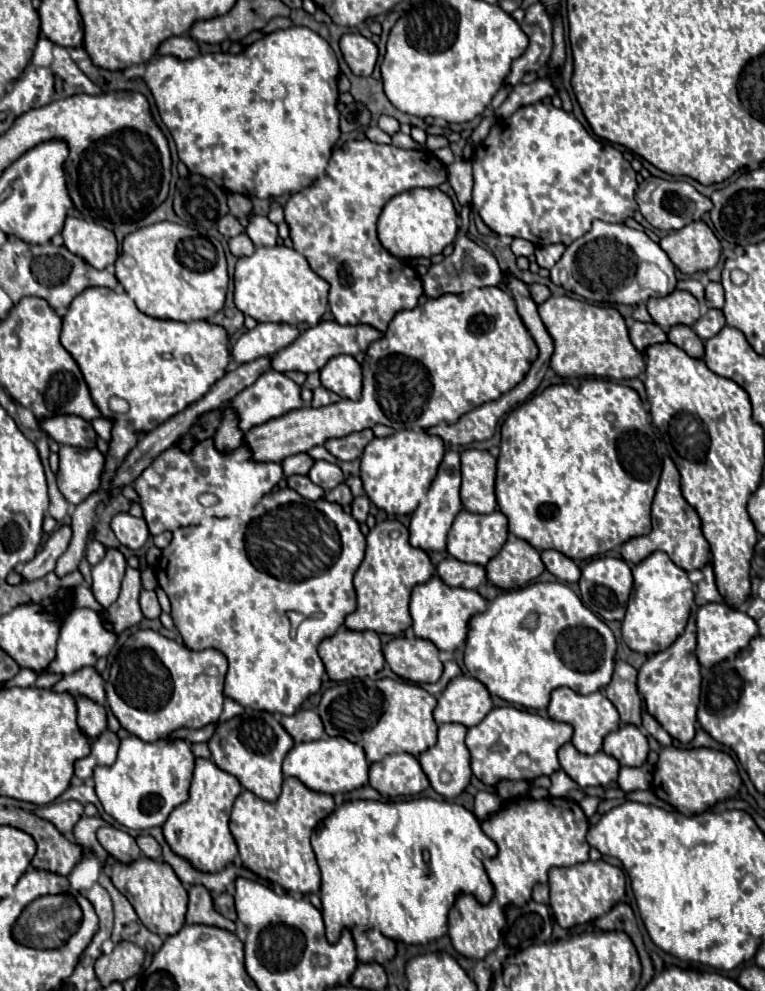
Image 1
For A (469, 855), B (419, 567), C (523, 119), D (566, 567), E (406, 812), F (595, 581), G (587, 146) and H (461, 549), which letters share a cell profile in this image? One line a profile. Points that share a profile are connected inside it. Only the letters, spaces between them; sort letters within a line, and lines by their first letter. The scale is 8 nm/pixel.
A E
B
C G
D
F
H

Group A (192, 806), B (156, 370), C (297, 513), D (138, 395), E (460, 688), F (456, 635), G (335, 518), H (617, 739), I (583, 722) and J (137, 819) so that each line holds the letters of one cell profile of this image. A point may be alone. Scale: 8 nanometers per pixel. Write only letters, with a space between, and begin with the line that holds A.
A
B D
C G
E
F
H
I
J

